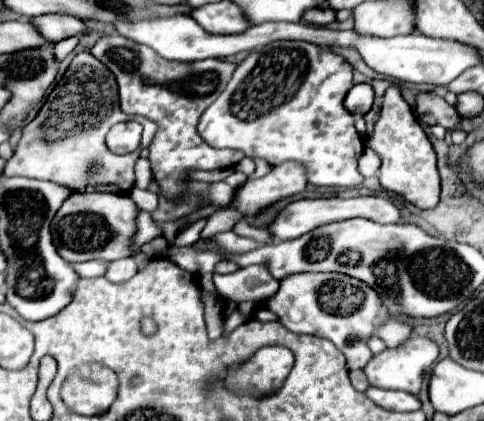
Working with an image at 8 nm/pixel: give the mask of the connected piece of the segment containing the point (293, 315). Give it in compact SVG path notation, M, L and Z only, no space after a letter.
M297 273L297 275L289 275L281 281L279 291L263 305L269 311L273 311L281 323L285 323L285 327L289 331L297 331L297 333L311 333L311 335L319 335L329 339L345 357L347 357L347 365L349 369L363 369L369 359L373 357L373 353L367 347L367 339L373 335L375 331L375 317L379 313L381 307L381 299L377 297L377 291L369 285L365 285L363 281L357 281L355 277L343 275L343 273Z

